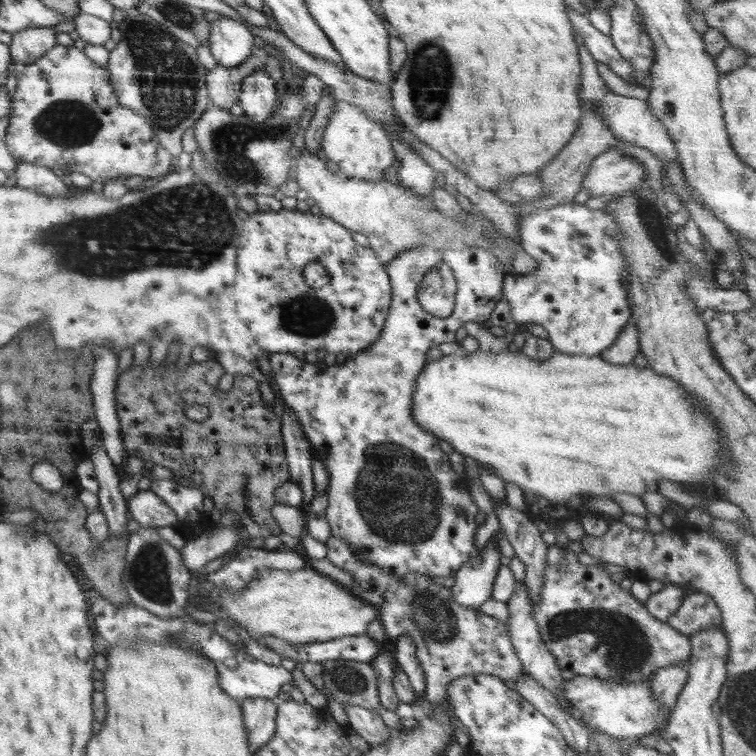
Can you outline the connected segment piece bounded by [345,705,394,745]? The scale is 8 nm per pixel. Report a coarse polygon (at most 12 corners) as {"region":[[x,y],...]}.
{"region":[[345,706],[349,726],[371,745],[394,732],[377,710]]}

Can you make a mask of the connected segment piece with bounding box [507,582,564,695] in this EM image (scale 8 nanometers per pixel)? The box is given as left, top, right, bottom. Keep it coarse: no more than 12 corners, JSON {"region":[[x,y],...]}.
{"region":[[526,584],[507,601],[509,637],[523,670],[553,695],[564,681],[542,642]]}

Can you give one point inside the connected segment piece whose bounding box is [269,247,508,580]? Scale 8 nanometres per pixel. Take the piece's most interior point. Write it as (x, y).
(392, 492)

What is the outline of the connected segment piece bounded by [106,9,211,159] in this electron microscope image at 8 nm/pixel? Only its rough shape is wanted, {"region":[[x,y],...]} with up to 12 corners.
{"region":[[136,9],[106,64],[176,159],[211,108],[196,49]]}

